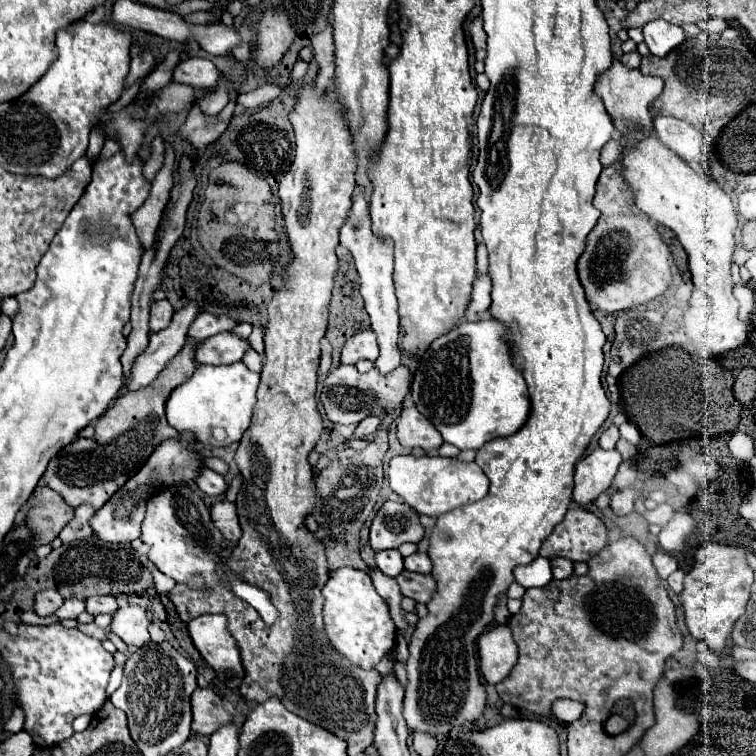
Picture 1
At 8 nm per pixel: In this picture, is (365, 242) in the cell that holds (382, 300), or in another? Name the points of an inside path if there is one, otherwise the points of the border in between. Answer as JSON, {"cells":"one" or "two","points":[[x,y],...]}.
{"cells":"one","points":[[385,291],[372,274]]}

